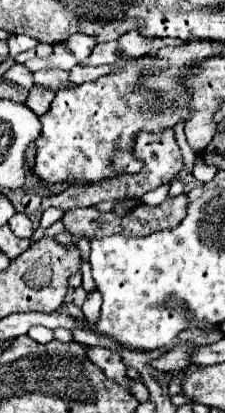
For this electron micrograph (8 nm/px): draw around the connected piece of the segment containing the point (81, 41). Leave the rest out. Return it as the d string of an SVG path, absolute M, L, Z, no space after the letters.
M76 33L72 38L66 38L66 42L64 42L64 46L76 56L78 62L82 62L82 60L88 58L92 52L92 42L86 39L95 38L86 34Z

